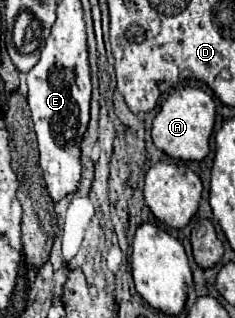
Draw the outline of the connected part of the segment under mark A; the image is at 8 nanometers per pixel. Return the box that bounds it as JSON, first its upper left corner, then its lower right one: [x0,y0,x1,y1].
[153,86,215,160]

